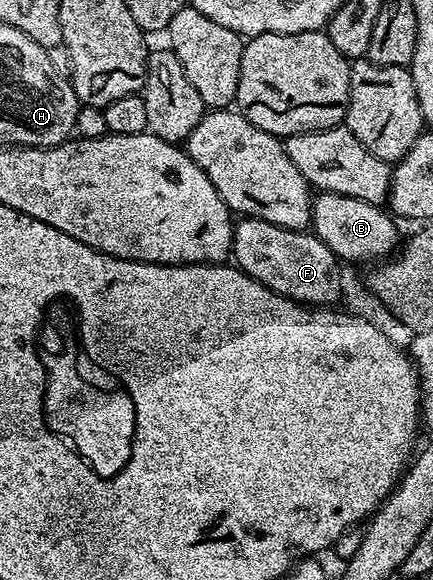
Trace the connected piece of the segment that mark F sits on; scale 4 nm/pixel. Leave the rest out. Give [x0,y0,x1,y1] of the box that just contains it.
[231,216,345,306]

